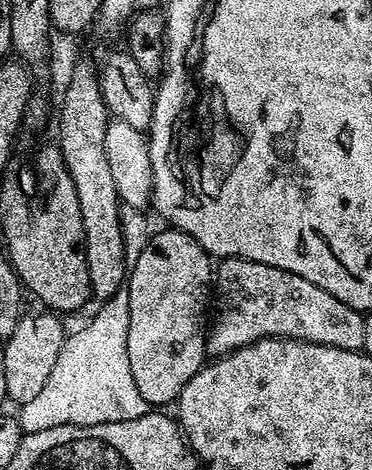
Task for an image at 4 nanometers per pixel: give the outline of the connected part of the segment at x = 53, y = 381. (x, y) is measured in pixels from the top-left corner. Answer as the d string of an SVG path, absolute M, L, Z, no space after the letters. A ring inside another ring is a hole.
M122 290L100 305L101 309L93 316L90 324L85 324L77 333L66 335L65 345L59 350L59 358L55 358L55 366L51 375L39 390L39 395L31 398L31 402L20 405L19 419L22 433L47 430L51 426L95 426L107 422L123 422L131 418L139 418L151 406L139 394L135 386L135 378L131 378L131 362L127 358L127 326L129 325L129 293Z

